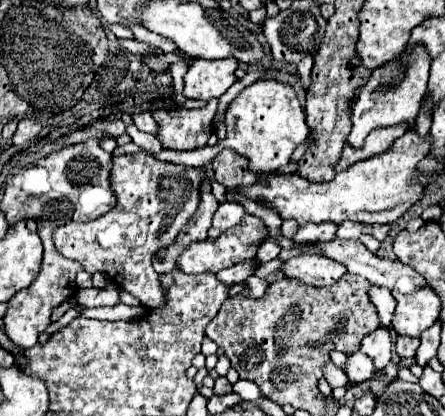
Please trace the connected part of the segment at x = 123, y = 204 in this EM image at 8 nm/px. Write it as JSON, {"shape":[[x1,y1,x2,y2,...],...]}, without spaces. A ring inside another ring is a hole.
{"shape":[[146,152,120,154,114,158,110,184,118,204,92,222,66,222,52,234,56,250,78,260,88,274,104,272,122,290,136,296,142,306,164,304,164,288,152,268,156,250,170,246,194,214,194,168,168,164]]}

